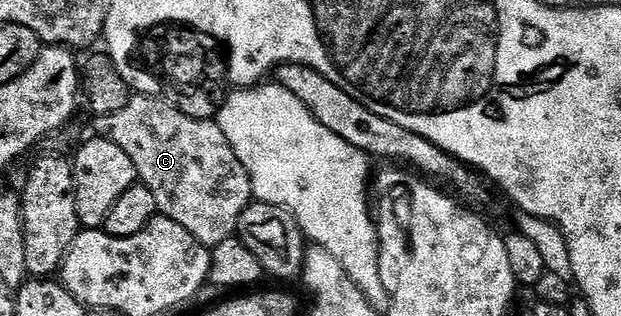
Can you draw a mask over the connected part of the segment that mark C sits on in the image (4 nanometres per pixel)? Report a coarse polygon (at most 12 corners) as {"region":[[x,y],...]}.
{"region":[[129,95],[95,121],[159,215],[210,250],[252,179],[215,119]]}

